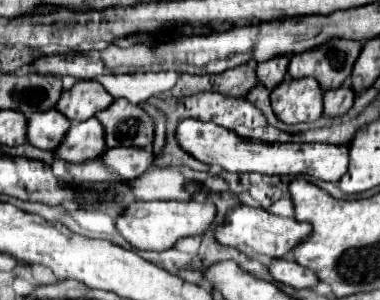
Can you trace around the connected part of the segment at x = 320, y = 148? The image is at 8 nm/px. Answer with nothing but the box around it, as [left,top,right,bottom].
[177,120,349,182]

